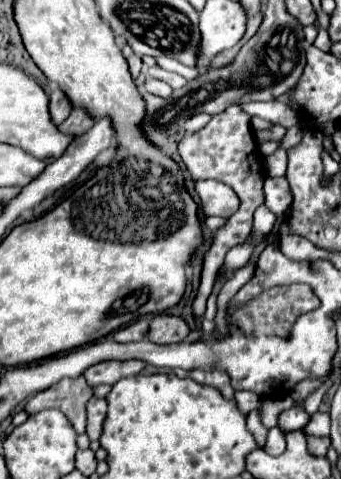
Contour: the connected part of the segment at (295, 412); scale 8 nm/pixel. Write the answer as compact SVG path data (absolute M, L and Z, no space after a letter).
M296 405L294 409L288 409L288 411L282 411L280 417L278 417L278 427L288 433L288 431L296 431L296 429L302 429L306 423L310 421L310 415L304 411L302 405Z

